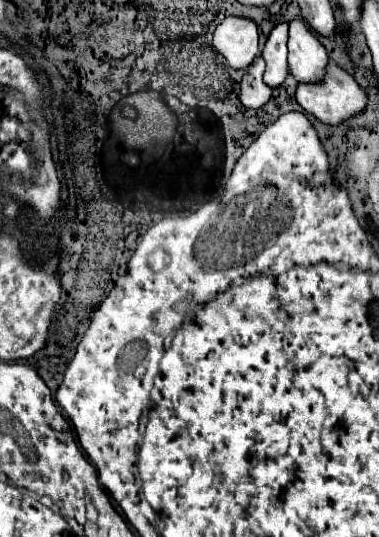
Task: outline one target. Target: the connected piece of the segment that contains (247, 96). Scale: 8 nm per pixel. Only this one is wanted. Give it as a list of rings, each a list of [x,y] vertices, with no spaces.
[[[257,58],[241,80],[239,100],[245,108],[261,108],[271,98],[271,88],[263,82],[263,70],[265,70],[265,62],[263,58]]]

